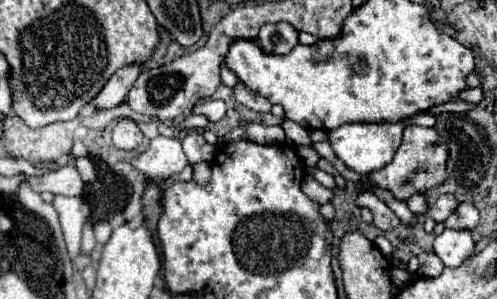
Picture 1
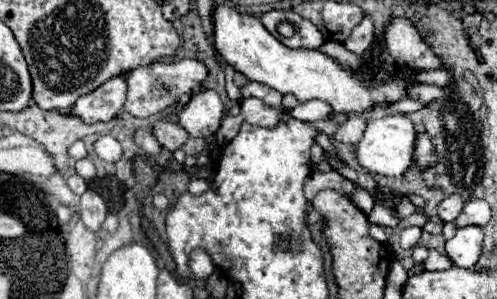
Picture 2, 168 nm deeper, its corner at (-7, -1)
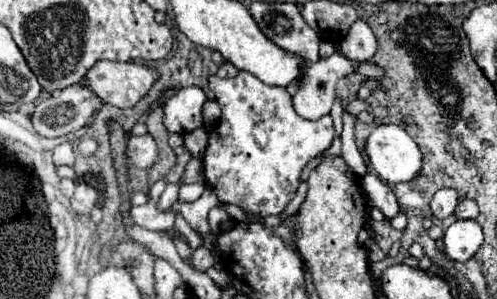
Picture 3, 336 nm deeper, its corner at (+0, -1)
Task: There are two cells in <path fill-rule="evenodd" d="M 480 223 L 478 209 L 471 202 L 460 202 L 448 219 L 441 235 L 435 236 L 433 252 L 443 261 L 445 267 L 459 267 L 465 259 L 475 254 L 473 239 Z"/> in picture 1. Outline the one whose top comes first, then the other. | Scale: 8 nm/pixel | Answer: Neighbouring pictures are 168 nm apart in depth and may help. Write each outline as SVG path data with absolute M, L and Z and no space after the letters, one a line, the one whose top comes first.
M460 202L457 209L444 222L446 228L455 230L467 229L473 232L479 226L479 223L480 214L471 202Z
M445 228L441 235L435 236L433 252L443 261L445 267L459 267L465 259L475 254L476 237L472 230Z

